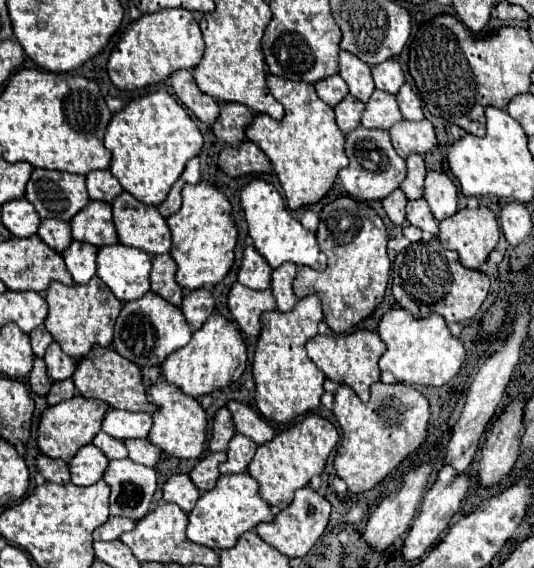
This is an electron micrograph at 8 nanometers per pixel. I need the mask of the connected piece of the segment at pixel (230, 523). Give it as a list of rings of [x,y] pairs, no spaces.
[[[236,473],[236,475],[222,475],[218,479],[218,485],[204,493],[196,507],[188,515],[188,539],[206,545],[214,551],[222,551],[228,547],[234,547],[242,533],[254,529],[260,523],[270,523],[274,519],[270,503],[266,503],[258,493],[258,481],[252,479],[248,473]]]

